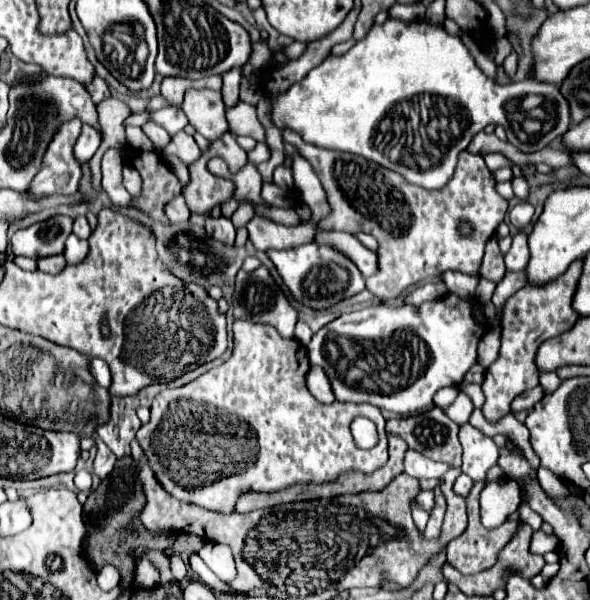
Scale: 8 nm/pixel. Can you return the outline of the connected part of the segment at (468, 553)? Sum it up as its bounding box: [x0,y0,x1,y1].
[446,484,518,574]

